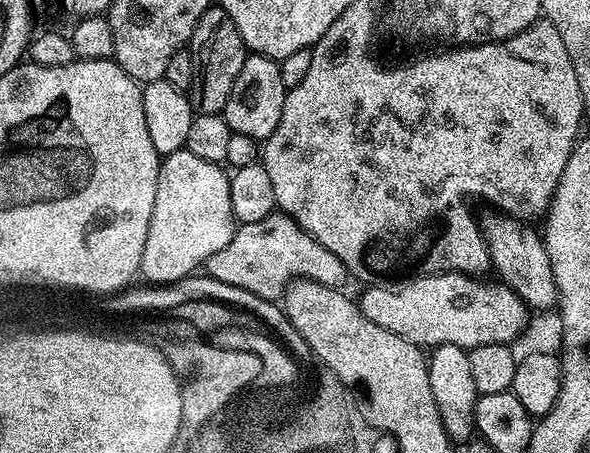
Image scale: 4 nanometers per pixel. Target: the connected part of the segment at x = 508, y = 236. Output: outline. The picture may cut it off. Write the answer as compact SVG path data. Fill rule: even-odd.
M506 217L496 222L494 230L489 230L488 244L490 246L490 258L494 271L498 271L503 277L504 285L511 289L523 306L534 311L550 311L559 304L558 288L556 287L556 275L552 271L552 263L548 259L546 242L527 224L516 219Z

